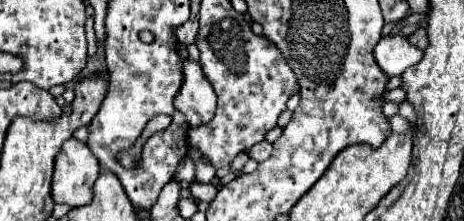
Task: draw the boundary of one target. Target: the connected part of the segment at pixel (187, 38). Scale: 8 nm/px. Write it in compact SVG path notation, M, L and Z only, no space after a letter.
M189 20L177 28L177 40L181 44L195 42L195 36L197 36L197 22L193 22L193 20Z

